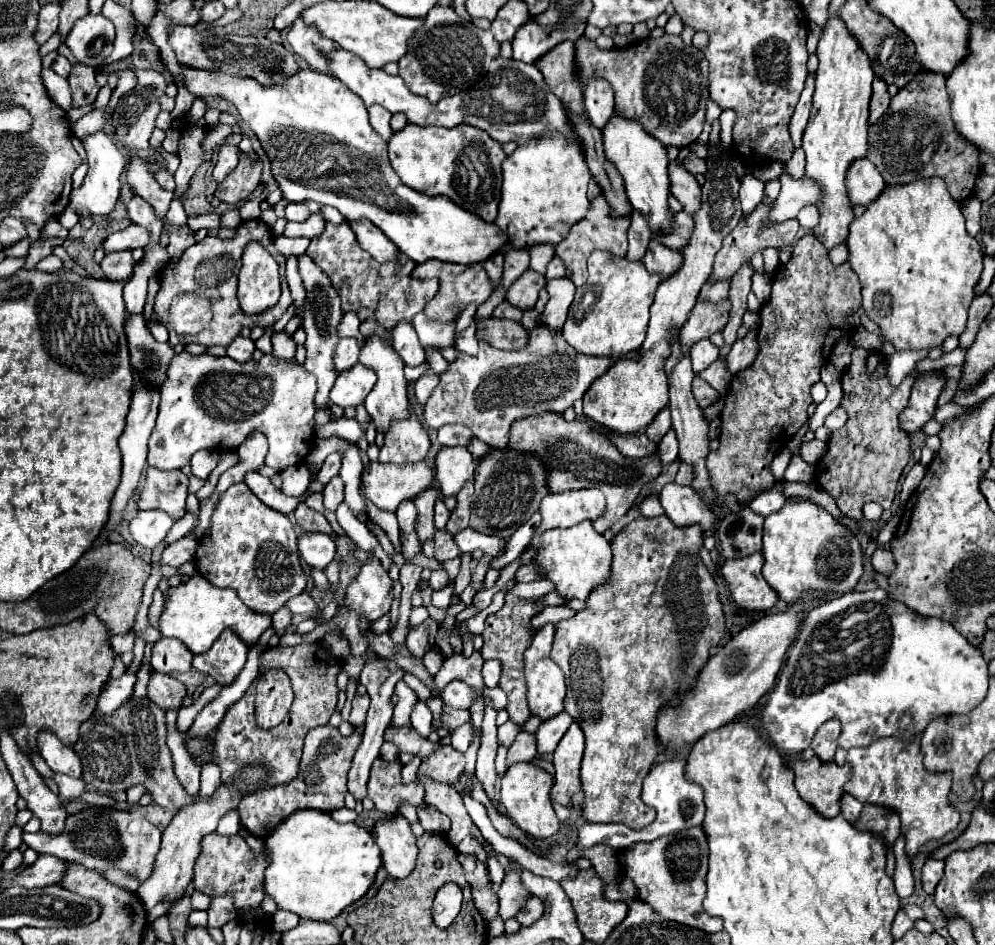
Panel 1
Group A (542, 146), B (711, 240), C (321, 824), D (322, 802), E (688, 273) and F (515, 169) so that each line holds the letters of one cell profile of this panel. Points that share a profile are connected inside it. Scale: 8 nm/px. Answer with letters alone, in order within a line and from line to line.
A F
B E
C
D

